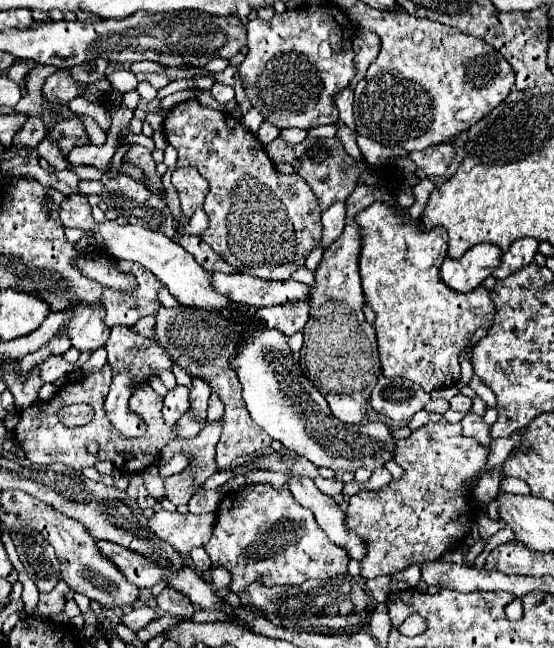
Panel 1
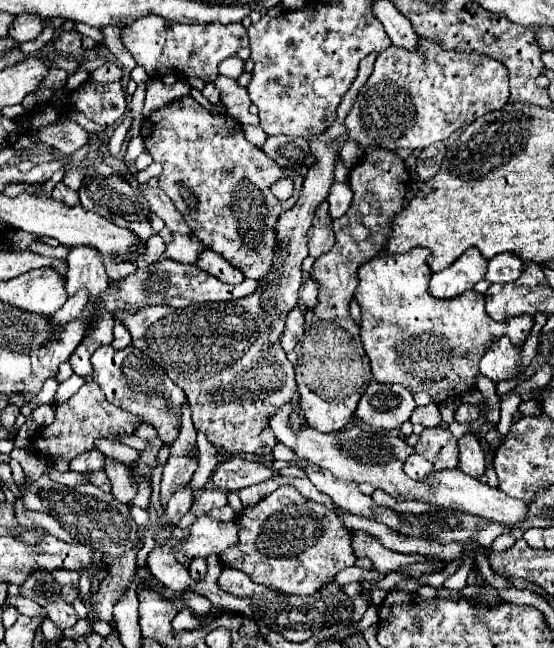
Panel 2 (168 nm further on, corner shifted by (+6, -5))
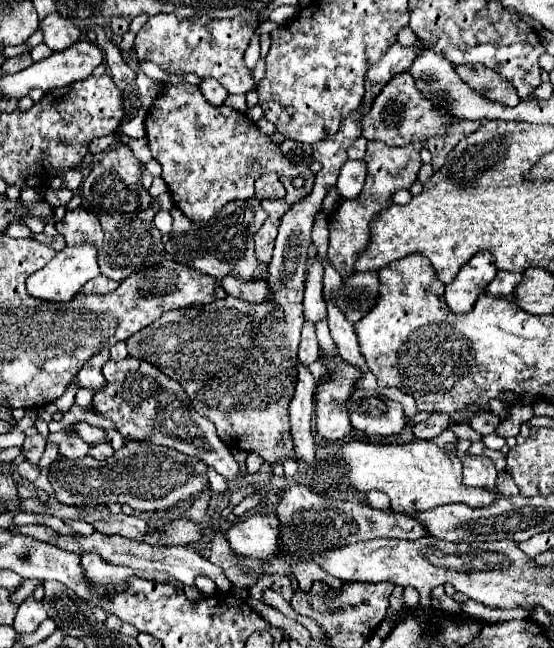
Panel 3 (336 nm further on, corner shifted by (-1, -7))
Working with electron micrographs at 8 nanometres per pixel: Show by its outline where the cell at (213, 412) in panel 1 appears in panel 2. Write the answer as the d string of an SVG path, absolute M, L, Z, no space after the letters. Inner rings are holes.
M201 432L197 434L197 450L199 450L199 466L191 478L191 486L195 492L207 484L211 472L215 470L215 466L219 466L221 458L223 458L223 452L217 450Z

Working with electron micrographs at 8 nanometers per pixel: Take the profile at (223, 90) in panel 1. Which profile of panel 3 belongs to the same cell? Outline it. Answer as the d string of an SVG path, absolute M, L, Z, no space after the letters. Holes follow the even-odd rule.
M212 78L202 80L200 90L202 90L204 98L206 98L210 104L214 104L214 106L222 106L222 104L224 104L224 100L226 100L226 96L228 96L228 92L224 90L224 86L222 86L220 82L212 80Z

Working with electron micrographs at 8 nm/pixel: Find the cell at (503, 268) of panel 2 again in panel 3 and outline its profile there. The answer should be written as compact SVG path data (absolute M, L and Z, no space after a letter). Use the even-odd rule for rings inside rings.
M498 270L496 278L488 284L486 292L492 294L492 296L508 296L516 288L518 280L522 280L522 274L520 272L504 272L504 270Z

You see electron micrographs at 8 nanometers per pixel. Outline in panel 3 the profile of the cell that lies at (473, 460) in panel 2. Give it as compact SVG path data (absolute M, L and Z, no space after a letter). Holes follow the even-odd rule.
M466 454L464 460L464 484L466 486L484 486L484 488L496 488L496 468L490 458L486 456L472 456Z

